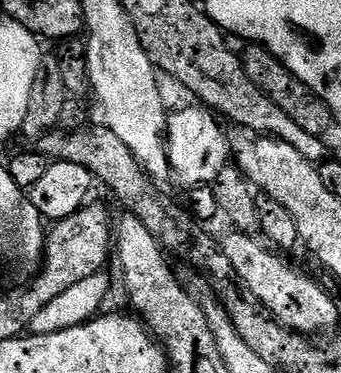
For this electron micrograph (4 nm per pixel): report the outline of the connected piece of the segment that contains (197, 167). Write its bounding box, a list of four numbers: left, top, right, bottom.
[166,106,232,186]

